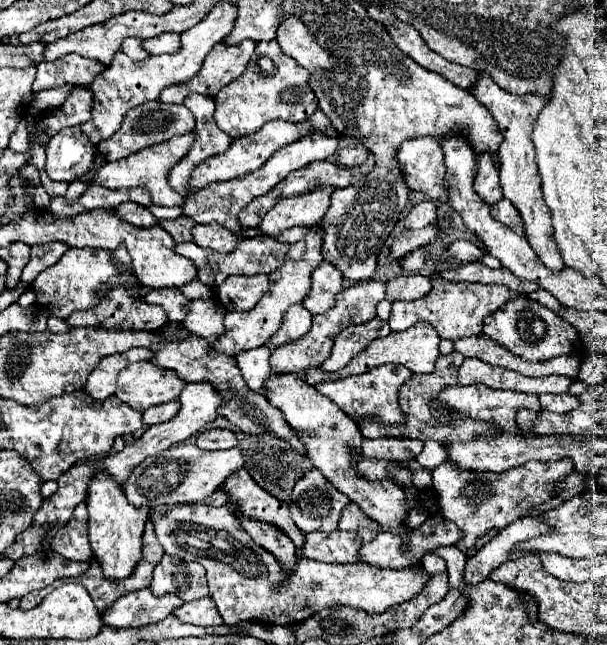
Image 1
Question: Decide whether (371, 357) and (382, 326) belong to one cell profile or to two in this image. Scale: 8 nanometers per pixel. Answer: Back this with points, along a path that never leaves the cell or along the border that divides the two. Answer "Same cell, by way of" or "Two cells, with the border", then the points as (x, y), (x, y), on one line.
Two cells, with the border (321, 368), (327, 372), (340, 371), (358, 353), (363, 352), (370, 341), (376, 340), (378, 337), (387, 337), (392, 331)

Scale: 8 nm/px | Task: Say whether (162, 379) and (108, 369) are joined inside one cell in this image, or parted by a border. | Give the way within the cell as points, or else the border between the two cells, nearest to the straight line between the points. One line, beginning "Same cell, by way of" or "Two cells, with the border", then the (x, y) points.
Two cells, with the border (115, 394), (118, 375), (124, 369), (126, 369), (126, 367), (129, 367), (130, 365), (132, 365), (132, 363), (137, 363), (143, 360), (150, 360)

